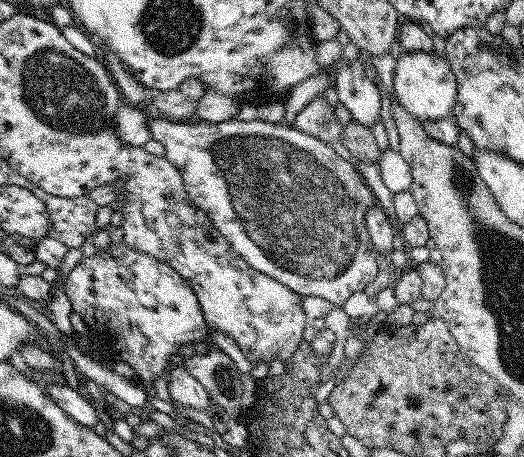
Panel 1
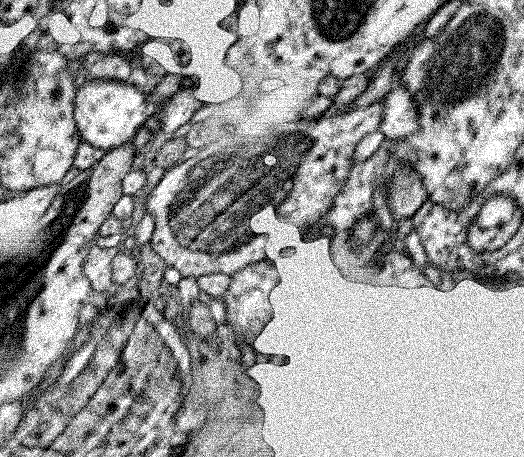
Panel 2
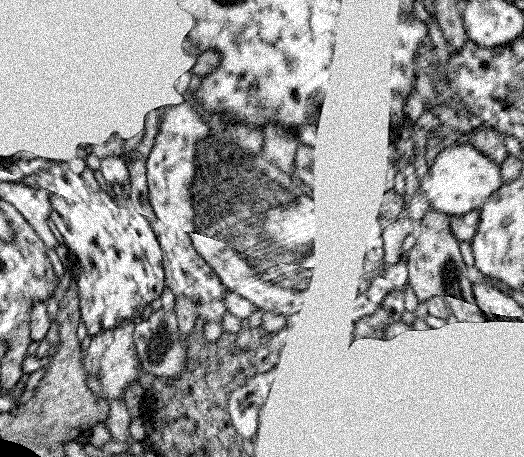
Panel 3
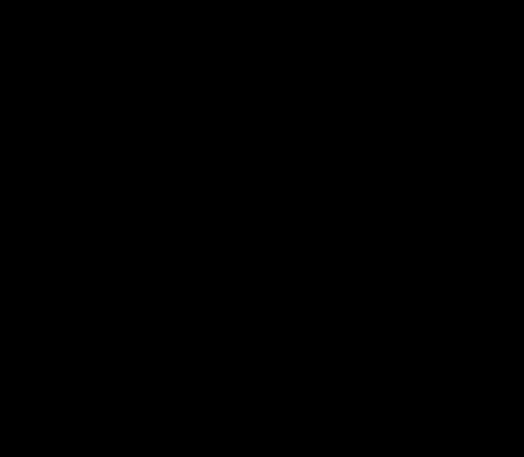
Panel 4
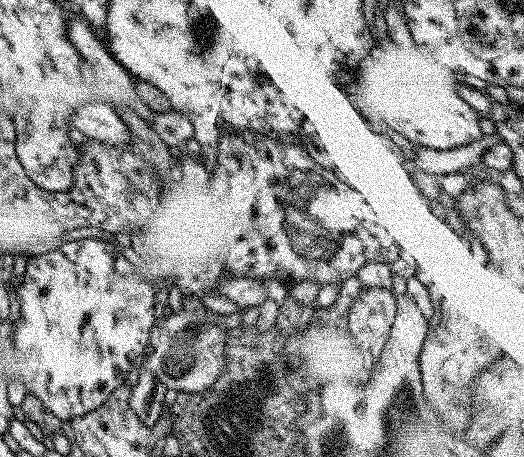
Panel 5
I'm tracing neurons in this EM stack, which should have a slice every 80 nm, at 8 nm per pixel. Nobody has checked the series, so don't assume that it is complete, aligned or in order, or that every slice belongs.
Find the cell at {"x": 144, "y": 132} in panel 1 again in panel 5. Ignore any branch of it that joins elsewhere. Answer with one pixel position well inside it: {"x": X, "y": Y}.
{"x": 98, "y": 120}

